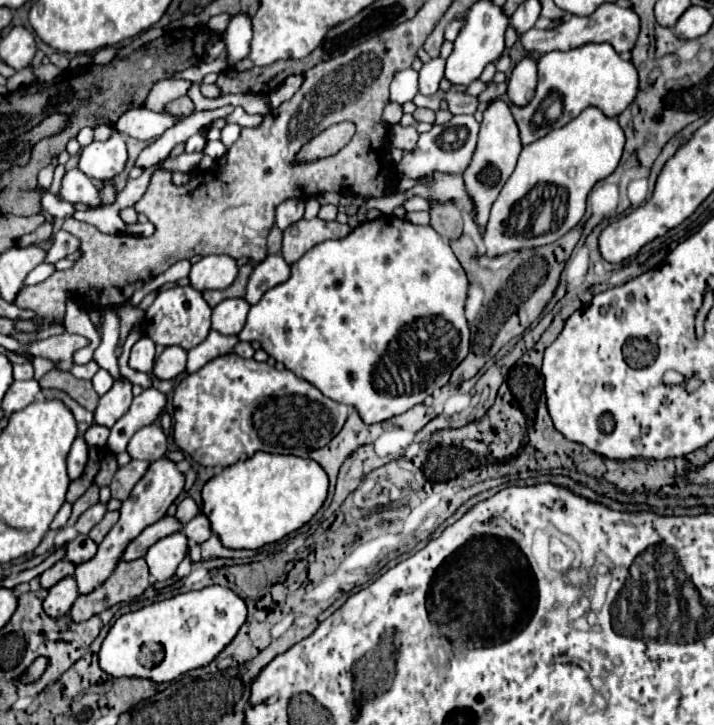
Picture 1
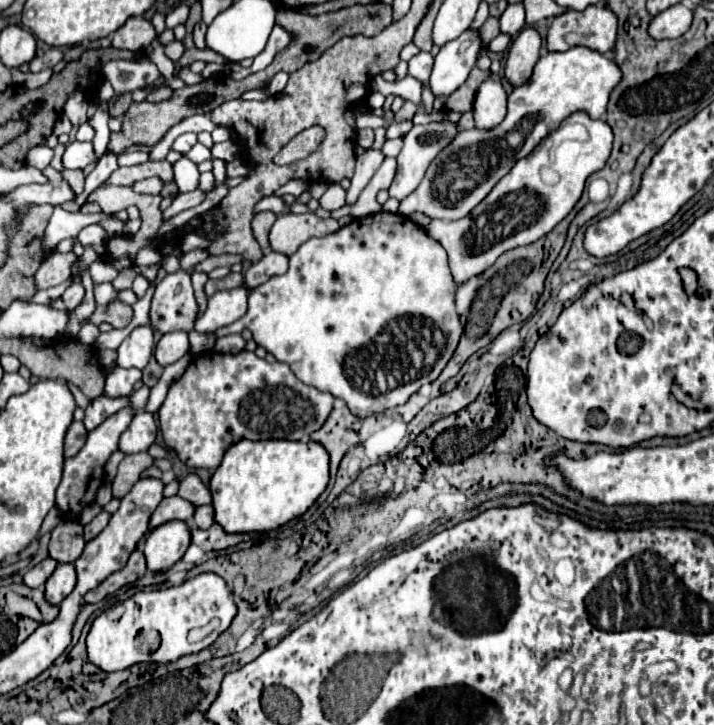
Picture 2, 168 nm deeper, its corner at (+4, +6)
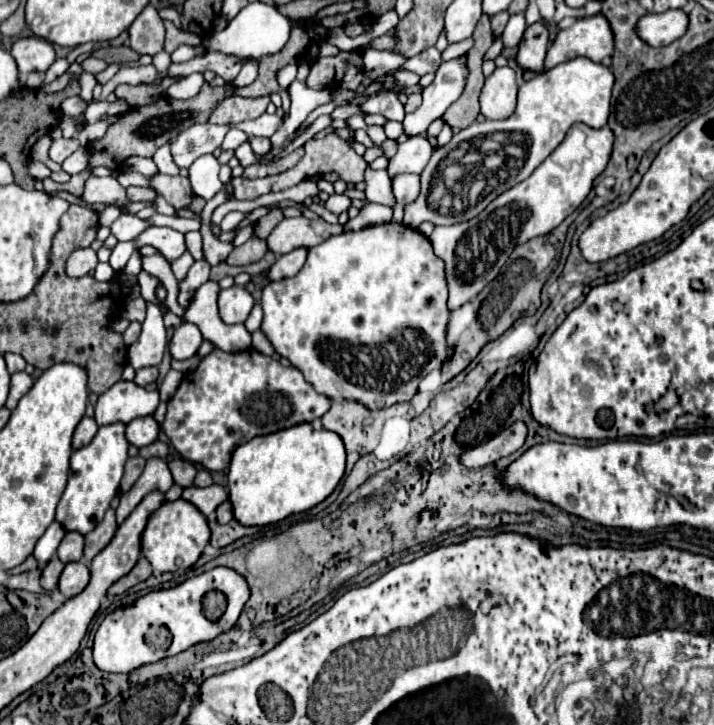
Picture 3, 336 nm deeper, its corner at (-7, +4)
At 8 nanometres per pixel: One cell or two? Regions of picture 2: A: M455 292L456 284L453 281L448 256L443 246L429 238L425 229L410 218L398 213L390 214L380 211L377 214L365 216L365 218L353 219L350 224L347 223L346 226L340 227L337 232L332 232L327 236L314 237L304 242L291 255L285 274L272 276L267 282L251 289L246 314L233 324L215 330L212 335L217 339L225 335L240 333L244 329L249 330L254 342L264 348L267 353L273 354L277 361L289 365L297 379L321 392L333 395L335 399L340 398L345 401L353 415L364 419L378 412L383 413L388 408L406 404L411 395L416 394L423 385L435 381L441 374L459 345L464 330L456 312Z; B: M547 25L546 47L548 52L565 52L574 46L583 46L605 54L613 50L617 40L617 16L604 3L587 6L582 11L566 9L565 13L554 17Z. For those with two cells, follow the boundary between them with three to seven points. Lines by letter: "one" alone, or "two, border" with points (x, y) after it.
A: one
B: one

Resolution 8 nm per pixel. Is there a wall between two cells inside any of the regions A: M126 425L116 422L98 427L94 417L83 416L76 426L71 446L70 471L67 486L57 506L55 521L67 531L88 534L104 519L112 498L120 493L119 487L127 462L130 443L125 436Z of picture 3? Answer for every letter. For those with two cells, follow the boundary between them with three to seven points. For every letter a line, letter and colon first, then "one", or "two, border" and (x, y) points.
A: two, border (99, 427), (93, 438), (86, 445), (73, 451)

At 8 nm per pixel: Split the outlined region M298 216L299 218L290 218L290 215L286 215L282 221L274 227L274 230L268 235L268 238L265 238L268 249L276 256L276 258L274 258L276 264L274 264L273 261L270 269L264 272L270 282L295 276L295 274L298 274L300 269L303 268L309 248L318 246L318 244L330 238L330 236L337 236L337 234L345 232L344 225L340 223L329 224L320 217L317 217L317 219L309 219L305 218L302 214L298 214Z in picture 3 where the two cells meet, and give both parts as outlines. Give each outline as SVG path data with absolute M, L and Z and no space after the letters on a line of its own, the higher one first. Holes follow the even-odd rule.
M298 214L299 218L290 218L286 215L272 233L265 238L268 249L274 256L279 257L282 254L288 254L296 248L314 248L330 236L337 236L345 232L344 225L329 224L322 218L305 218Z
M296 248L292 252L288 252L288 254L282 254L274 258L276 264L273 261L270 269L264 273L268 276L267 278L270 282L295 276L303 268L307 255L308 249Z

